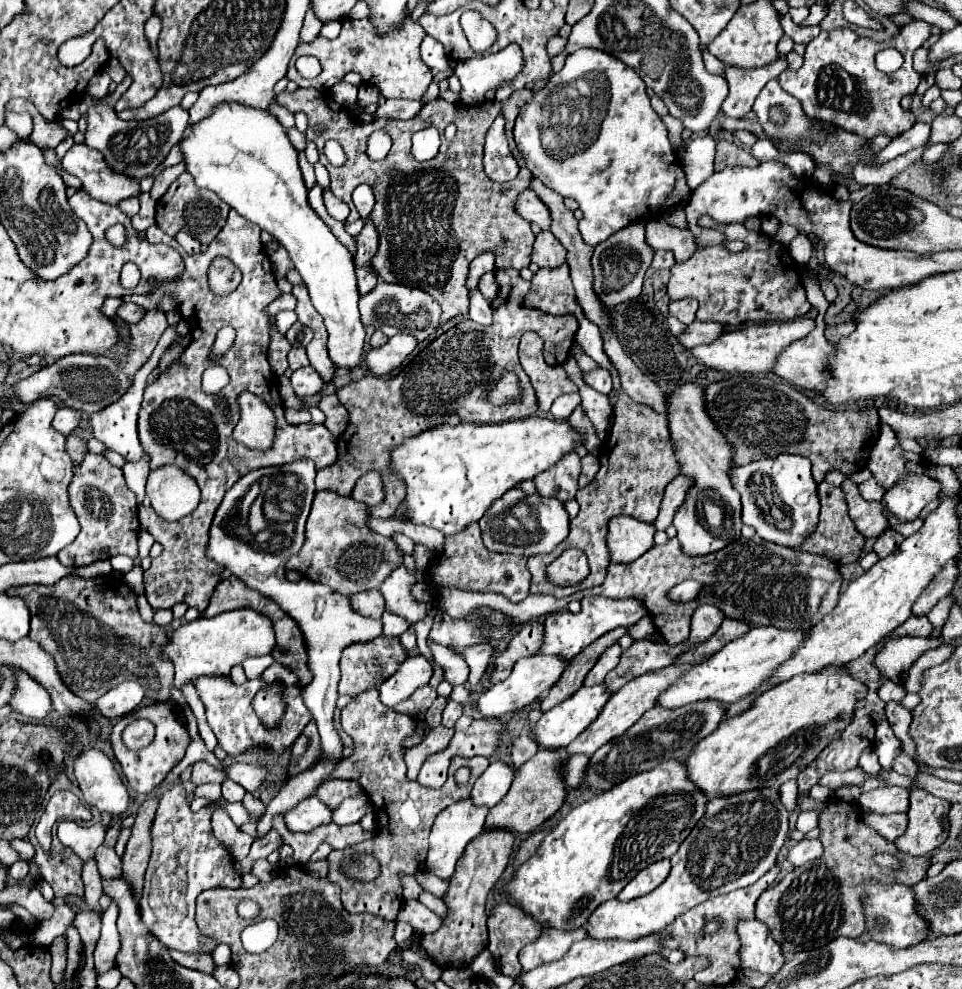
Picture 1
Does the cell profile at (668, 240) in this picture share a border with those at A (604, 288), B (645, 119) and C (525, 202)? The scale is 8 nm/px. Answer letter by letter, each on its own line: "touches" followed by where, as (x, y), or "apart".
A: touches (649, 244)
B: touches (653, 218)
C: apart

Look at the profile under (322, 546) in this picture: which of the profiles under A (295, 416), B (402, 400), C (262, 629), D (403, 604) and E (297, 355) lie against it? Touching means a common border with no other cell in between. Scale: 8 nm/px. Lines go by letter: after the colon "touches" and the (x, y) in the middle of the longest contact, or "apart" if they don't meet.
A: apart
B: touches (333, 491)
C: apart
D: touches (389, 575)
E: apart

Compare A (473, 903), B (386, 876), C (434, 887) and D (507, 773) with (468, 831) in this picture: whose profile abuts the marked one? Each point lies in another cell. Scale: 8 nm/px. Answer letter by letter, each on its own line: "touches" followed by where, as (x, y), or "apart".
A: touches (463, 850)
B: touches (432, 825)
C: touches (437, 875)
D: touches (478, 804)

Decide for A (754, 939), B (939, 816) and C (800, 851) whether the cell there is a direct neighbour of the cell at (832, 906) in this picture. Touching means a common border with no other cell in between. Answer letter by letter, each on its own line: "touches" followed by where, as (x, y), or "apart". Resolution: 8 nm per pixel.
A: touches (772, 935)
B: touches (897, 848)
C: touches (819, 858)

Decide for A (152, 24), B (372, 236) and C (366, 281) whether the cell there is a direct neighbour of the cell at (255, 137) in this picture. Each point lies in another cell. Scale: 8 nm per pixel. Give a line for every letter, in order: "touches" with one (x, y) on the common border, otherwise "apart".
A: apart
B: touches (353, 261)
C: touches (357, 282)

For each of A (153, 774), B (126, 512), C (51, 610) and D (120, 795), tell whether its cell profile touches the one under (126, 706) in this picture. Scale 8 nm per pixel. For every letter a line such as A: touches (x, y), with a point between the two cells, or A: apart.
A: touches (131, 712)
B: apart
C: touches (123, 682)
D: apart

